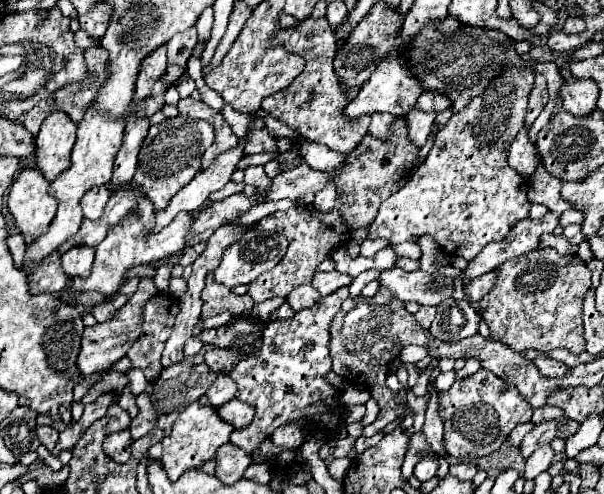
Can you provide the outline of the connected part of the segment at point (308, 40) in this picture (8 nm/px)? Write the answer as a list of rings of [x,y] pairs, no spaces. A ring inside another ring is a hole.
[[[306,18],[300,26],[280,30],[276,40],[288,52],[304,56],[306,70],[288,88],[284,88],[282,92],[276,92],[274,96],[268,96],[262,102],[262,110],[266,110],[274,118],[284,120],[292,130],[300,132],[300,136],[306,136],[312,142],[326,144],[330,150],[336,150],[342,154],[348,154],[350,150],[354,150],[362,142],[362,138],[368,134],[370,116],[358,116],[352,120],[342,118],[342,108],[346,106],[348,100],[332,68],[332,60],[336,54],[336,38],[328,20]],[[310,94],[314,94],[314,102],[308,102]]]

